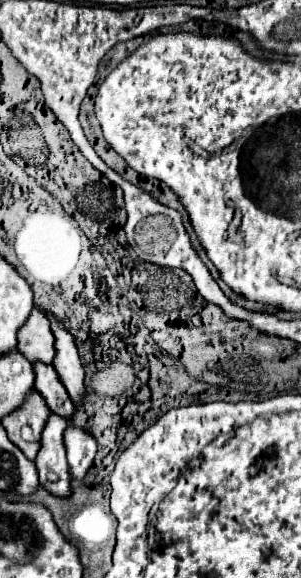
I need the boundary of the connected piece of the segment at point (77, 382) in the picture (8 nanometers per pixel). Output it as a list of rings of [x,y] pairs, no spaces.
[[[49,318],[49,320],[51,320],[51,330],[55,334],[55,348],[57,348],[53,368],[59,372],[59,380],[65,386],[73,404],[81,406],[85,402],[85,368],[75,348],[75,340],[65,328],[61,328],[57,318]]]

